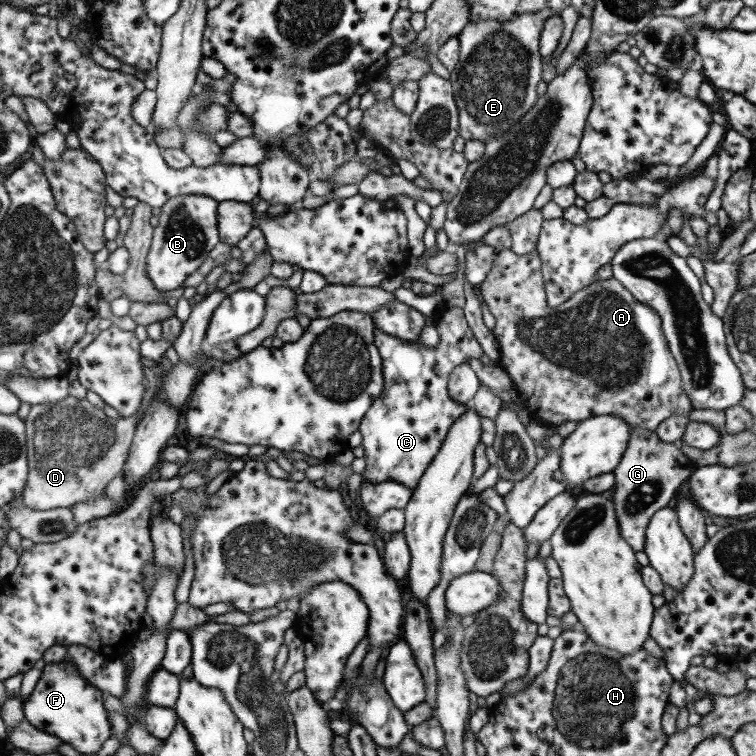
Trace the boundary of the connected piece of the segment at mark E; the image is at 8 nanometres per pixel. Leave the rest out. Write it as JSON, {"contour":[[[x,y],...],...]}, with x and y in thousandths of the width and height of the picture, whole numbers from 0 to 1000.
{"contour":[[[720,11],[668,30],[619,30],[603,45],[607,77],[595,95],[594,108],[604,139],[606,177],[612,185],[642,188],[652,179],[668,176],[702,146],[712,128],[708,114],[717,106],[713,46],[720,28],[739,17]]]}

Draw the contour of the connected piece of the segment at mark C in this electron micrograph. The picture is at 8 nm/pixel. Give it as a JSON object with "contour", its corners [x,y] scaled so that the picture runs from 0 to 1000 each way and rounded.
{"contour":[[[585,401],[575,409],[571,421],[578,442],[581,442],[579,454],[573,460],[565,460],[557,452],[536,451],[507,442],[501,437],[493,437],[493,456],[499,459],[499,466],[504,472],[505,513],[504,521],[485,540],[485,545],[472,566],[478,574],[476,590],[480,594],[479,606],[483,608],[483,619],[476,626],[479,638],[496,642],[519,636],[541,646],[541,649],[545,651],[557,634],[557,628],[577,603],[591,569],[618,541],[618,534],[607,534],[594,526],[590,508],[594,493],[603,484],[612,479],[620,481],[620,476],[631,476],[639,471],[636,456],[624,443],[612,418],[611,407],[591,406]]]}

